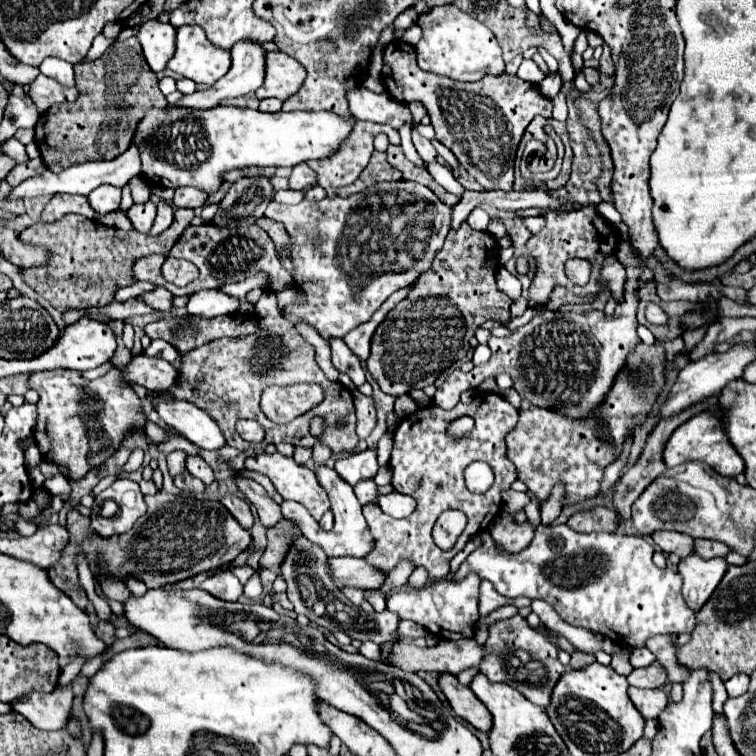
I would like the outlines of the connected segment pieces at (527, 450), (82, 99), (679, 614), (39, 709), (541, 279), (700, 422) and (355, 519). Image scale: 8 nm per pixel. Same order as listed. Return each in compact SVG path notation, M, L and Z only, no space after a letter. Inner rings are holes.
M639 342L633 348L633 354L629 354L629 362L625 362L625 370L617 374L617 382L613 382L613 390L609 390L605 406L601 406L601 410L597 410L589 422L561 418L561 414L541 410L541 406L533 406L523 398L519 422L507 434L507 456L517 466L519 480L527 484L529 492L537 496L539 504L551 496L553 484L557 482L565 484L565 506L599 496L605 466L609 466L609 462L621 454L629 426L633 426L635 432L645 422L653 402L665 388L665 382L665 348L661 344L647 346Z
M135 36L127 42L113 42L101 58L79 62L73 68L79 98L73 104L51 106L35 124L35 144L45 166L53 172L61 172L75 162L109 160L119 156L129 148L133 130L137 130L137 122L141 122L145 110L167 106L157 84L157 74L149 70Z
M533 498L527 506L525 512L529 520L537 526L533 542L517 552L509 554L503 552L491 538L489 530L481 534L483 544L473 550L467 560L461 564L461 568L455 572L453 578L465 578L465 574L475 572L481 578L489 580L495 590L505 596L505 598L517 598L517 596L527 596L527 598L539 598L545 600L555 608L555 612L573 626L585 628L595 634L603 634L611 638L619 646L633 646L641 648L645 646L645 640L657 634L679 634L679 632L693 632L693 626L697 626L695 620L695 610L691 610L683 596L681 596L681 576L671 570L671 568L657 568L653 564L653 552L655 548L637 534L627 534L627 532L599 532L599 534L579 534L571 530L567 524L559 526L543 526L539 520L539 504Z
M69 682L67 686L57 688L51 694L23 694L15 702L11 702L11 708L25 716L39 730L61 730L69 720L71 702L73 690Z
M587 206L583 210L575 210L575 212L567 212L567 214L563 214L563 212L547 212L545 220L547 220L547 226L527 242L527 248L537 258L537 274L535 274L533 284L529 288L529 296L543 304L543 302L549 300L551 292L555 290L555 286L565 286L567 290L571 290L575 294L581 294L581 288L573 286L571 280L565 276L565 262L569 258L579 257L586 259L587 256L593 256L594 258L590 260L592 263L592 274L585 290L587 289L586 292L592 292L596 295L601 294L604 288L601 285L599 286L598 279L602 264L607 255L613 253L618 245L617 238L619 236L615 229L595 212L595 206ZM604 232L612 232L612 243L606 240Z
M719 406L711 408L711 410L705 410L701 414L695 414L691 420L687 420L685 424L681 424L673 436L669 438L667 446L665 446L665 464L671 468L671 466L677 466L677 464L683 464L683 462L689 462L689 460L699 460L699 462L705 462L709 464L711 468L715 468L721 476L737 476L745 470L745 462L741 456L737 456L737 450L733 448L733 444L729 442L727 434L725 434L725 428L723 428L723 418L719 414Z
M319 466L315 470L315 474L317 474L317 480L321 482L321 486L325 488L329 500L331 500L331 510L333 510L333 516L335 516L335 528L331 532L301 528L303 536L307 536L311 542L319 544L327 552L327 556L365 558L365 554L369 554L369 550L373 550L373 536L369 534L367 522L365 522L365 516L363 516L363 506L355 498L353 488L341 476L337 476L337 472L331 466Z

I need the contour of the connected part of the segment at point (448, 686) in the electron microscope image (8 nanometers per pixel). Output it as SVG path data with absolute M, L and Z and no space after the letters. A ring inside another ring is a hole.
M441 674L439 686L441 686L443 694L447 696L453 712L459 718L467 720L473 728L489 734L489 730L493 728L491 714L485 708L485 704L479 698L475 698L475 694L467 686L459 684L459 680L453 674Z

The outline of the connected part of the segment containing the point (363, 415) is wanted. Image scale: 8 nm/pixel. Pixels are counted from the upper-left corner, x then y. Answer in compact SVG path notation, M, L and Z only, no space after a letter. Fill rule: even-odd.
M355 390L353 400L355 400L355 410L357 410L356 433L360 439L366 439L371 434L371 430L375 428L375 420L377 420L373 398L367 398L359 390Z

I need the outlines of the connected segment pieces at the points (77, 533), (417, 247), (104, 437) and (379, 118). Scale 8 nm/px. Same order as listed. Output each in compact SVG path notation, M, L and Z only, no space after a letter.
M161 490L155 496L145 496L145 504L147 512L135 522L129 532L113 538L97 538L93 542L89 540L89 518L81 516L75 510L67 512L65 528L69 530L69 542L63 550L61 562L57 566L51 566L47 572L55 586L67 592L79 608L87 608L87 594L79 584L75 546L81 546L83 554L87 554L87 562L97 582L107 574L119 582L125 582L129 576L133 576L145 582L147 588L165 588L173 582L193 578L193 574L219 570L251 546L251 532L245 530L221 502L201 502Z
M383 182L347 198L325 198L321 202L303 200L297 206L283 206L275 200L267 206L265 216L285 226L291 248L289 258L295 266L293 282L299 298L283 308L283 316L293 322L307 322L325 340L343 338L349 330L369 322L379 306L397 290L411 286L417 276L429 270L435 254L443 248L443 240L451 230L451 208L445 206L429 188L413 184L413 194L401 182Z
M111 368L97 380L85 380L75 370L35 372L29 380L31 388L39 392L39 418L35 426L35 440L51 462L63 462L69 468L69 480L83 478L91 468L101 466L127 436L129 426L143 426L141 400L129 386L119 384L121 370Z
M359 86L349 88L349 94L345 96L349 98L349 110L359 120L391 124L393 128L399 128L403 122L411 122L409 108L395 98L389 98L389 94L375 94L365 86Z

